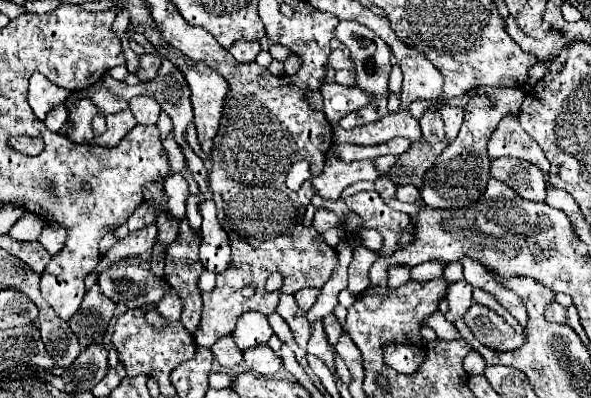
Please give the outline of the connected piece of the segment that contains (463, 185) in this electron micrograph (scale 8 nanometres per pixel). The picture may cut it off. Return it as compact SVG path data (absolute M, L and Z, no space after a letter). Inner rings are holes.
M485 87L485 93L487 95L483 97L469 99L465 107L465 121L461 125L457 141L445 147L445 151L437 157L435 165L423 177L421 195L425 199L425 205L429 205L431 209L465 207L477 201L485 193L487 179L489 179L489 165L491 165L491 159L487 155L487 141L491 133L497 129L497 123L505 115L513 113L513 109L519 109L525 97L523 91L513 89L513 87L495 87L495 89Z

